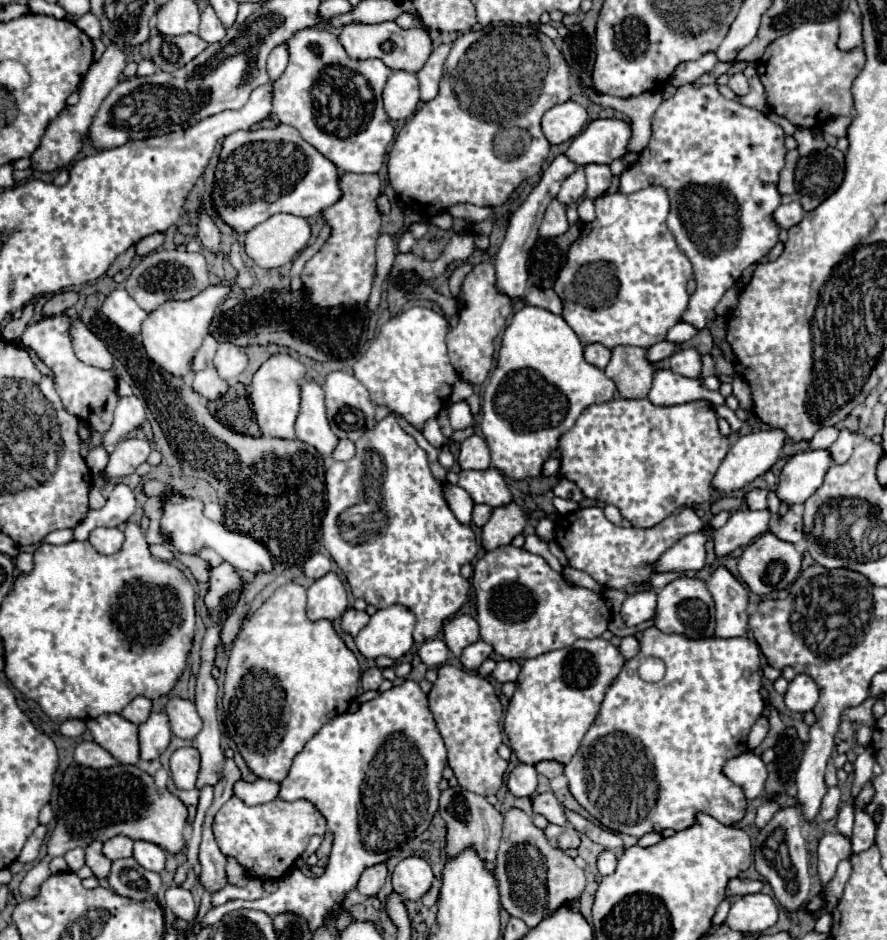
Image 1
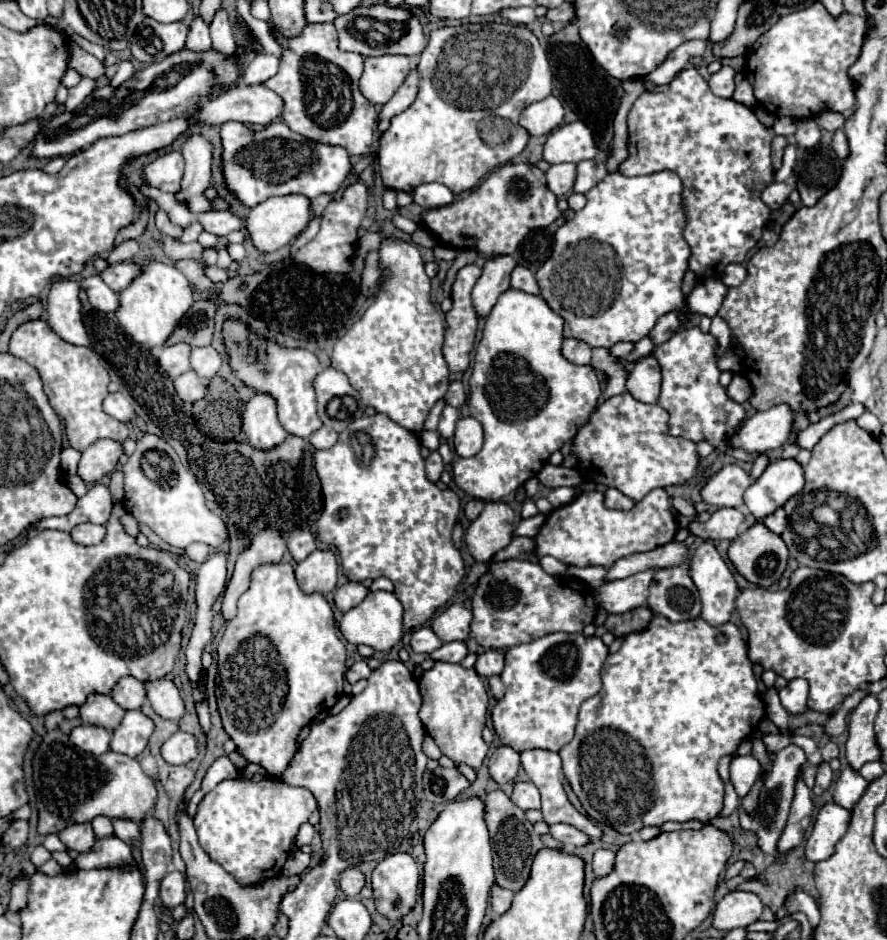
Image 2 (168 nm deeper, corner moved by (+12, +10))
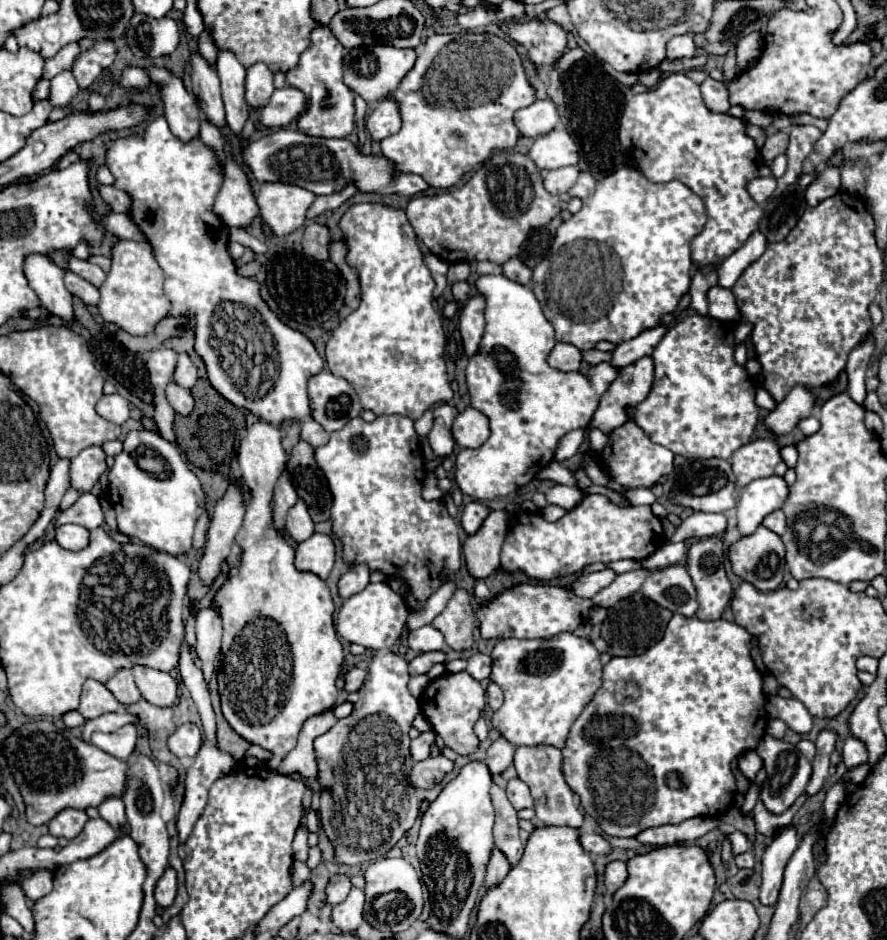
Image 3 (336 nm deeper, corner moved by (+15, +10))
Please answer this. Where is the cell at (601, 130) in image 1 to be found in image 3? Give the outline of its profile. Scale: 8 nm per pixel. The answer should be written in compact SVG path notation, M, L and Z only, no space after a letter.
M555 128L535 140L529 150L529 158L541 170L555 170L577 164L577 144L563 128Z

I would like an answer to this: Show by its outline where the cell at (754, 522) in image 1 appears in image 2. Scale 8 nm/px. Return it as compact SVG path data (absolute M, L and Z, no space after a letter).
M720 508L706 522L692 522L690 532L708 540L734 540L738 536L738 528L744 522L744 514L738 508Z

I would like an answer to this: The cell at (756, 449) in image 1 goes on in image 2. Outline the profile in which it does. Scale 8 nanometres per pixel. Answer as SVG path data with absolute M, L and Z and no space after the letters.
M784 404L774 406L766 412L756 412L752 418L746 418L740 424L738 432L730 436L728 444L730 448L758 454L776 450L788 440L792 432L792 420L794 414Z

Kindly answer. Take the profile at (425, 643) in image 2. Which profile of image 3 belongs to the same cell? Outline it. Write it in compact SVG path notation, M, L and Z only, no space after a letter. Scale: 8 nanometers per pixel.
M427 624L427 626L421 626L409 634L409 648L415 650L417 654L445 650L445 638L437 628Z

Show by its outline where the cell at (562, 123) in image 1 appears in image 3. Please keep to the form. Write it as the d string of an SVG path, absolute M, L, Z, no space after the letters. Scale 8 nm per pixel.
M537 100L531 106L517 110L513 116L513 122L519 128L521 136L537 138L559 126L559 114L553 102Z

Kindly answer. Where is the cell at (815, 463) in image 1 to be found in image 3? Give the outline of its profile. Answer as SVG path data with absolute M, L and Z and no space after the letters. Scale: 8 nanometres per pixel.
M779 476L759 478L745 486L737 502L737 530L741 536L753 534L763 518L779 510L789 496L789 486Z

